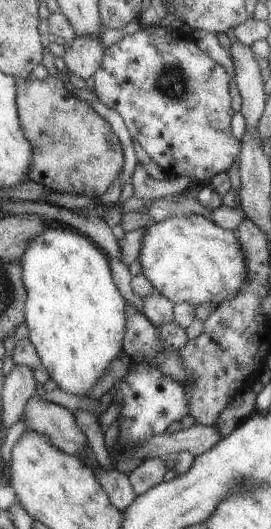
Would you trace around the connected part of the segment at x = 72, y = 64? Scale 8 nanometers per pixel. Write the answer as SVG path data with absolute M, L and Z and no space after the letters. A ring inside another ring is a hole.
M77 37L66 45L62 57L65 70L84 80L99 68L104 56L104 47L95 37Z

